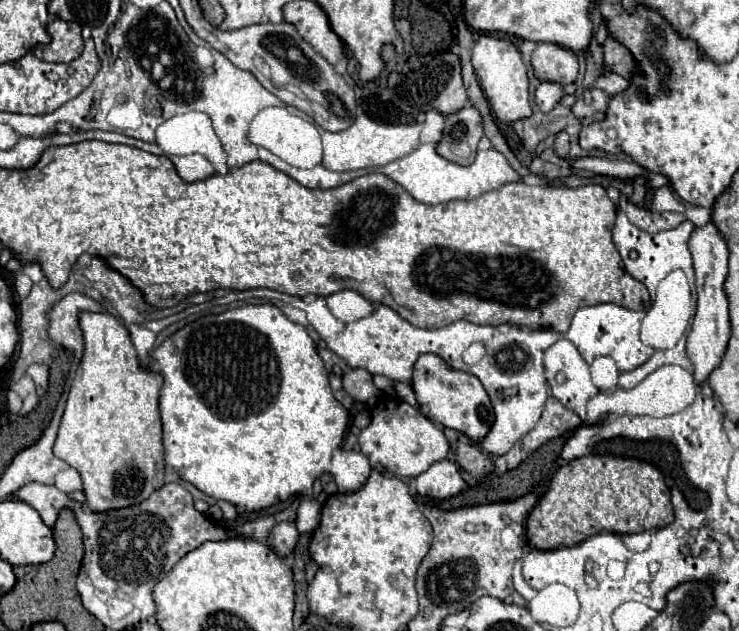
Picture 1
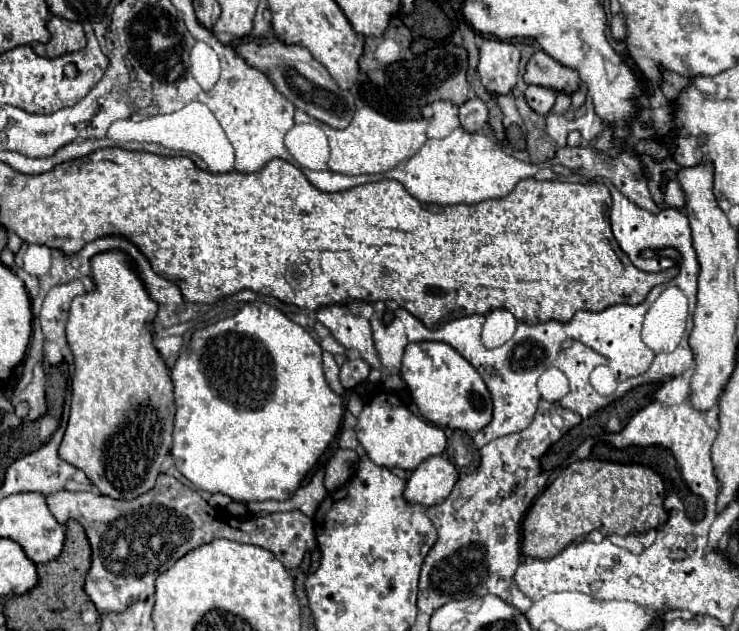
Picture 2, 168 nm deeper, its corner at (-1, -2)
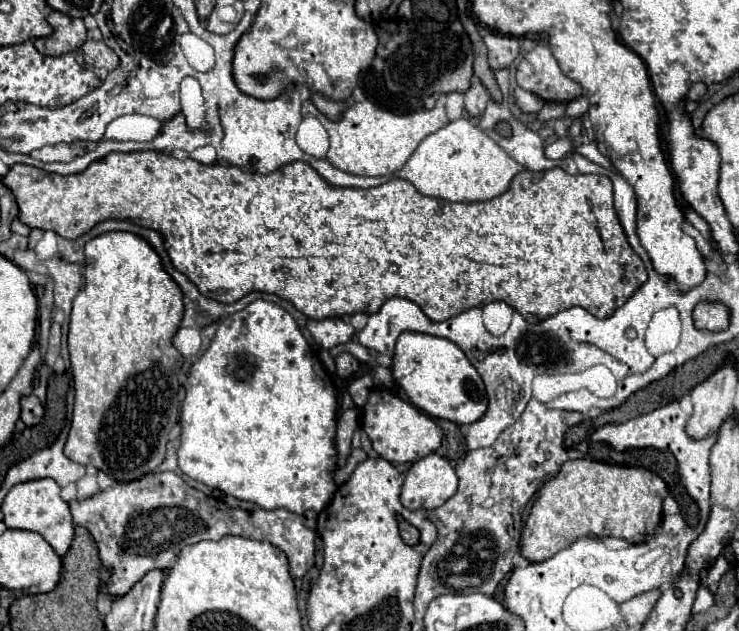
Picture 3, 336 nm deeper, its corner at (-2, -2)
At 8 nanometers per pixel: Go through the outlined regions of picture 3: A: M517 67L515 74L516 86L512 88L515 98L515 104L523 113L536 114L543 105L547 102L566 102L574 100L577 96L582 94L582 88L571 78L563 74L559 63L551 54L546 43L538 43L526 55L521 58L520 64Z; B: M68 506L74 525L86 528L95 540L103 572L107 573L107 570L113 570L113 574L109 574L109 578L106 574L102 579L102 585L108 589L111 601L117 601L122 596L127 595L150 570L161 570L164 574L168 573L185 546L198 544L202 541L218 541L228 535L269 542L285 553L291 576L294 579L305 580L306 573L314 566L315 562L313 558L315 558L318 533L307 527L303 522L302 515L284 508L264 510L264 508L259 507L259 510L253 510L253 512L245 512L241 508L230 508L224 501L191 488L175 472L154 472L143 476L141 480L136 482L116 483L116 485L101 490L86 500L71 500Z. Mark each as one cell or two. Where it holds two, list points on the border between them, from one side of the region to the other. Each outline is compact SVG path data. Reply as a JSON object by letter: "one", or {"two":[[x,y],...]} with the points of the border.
{"A":{"two":[[516,86],[535,93],[546,102]]},"B":"one"}

